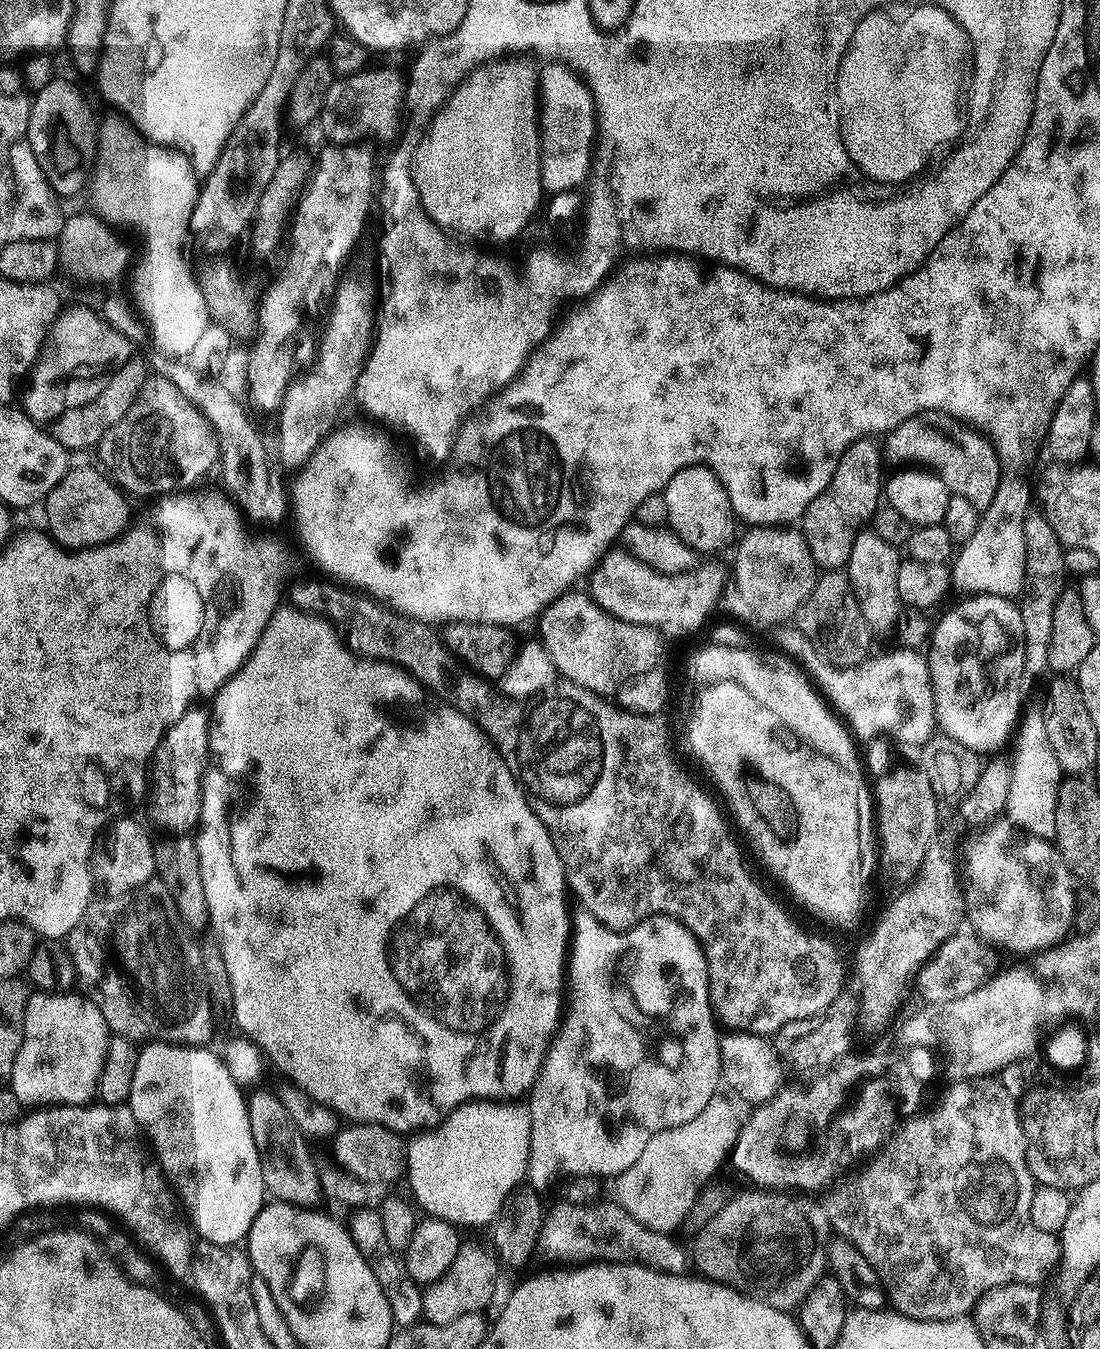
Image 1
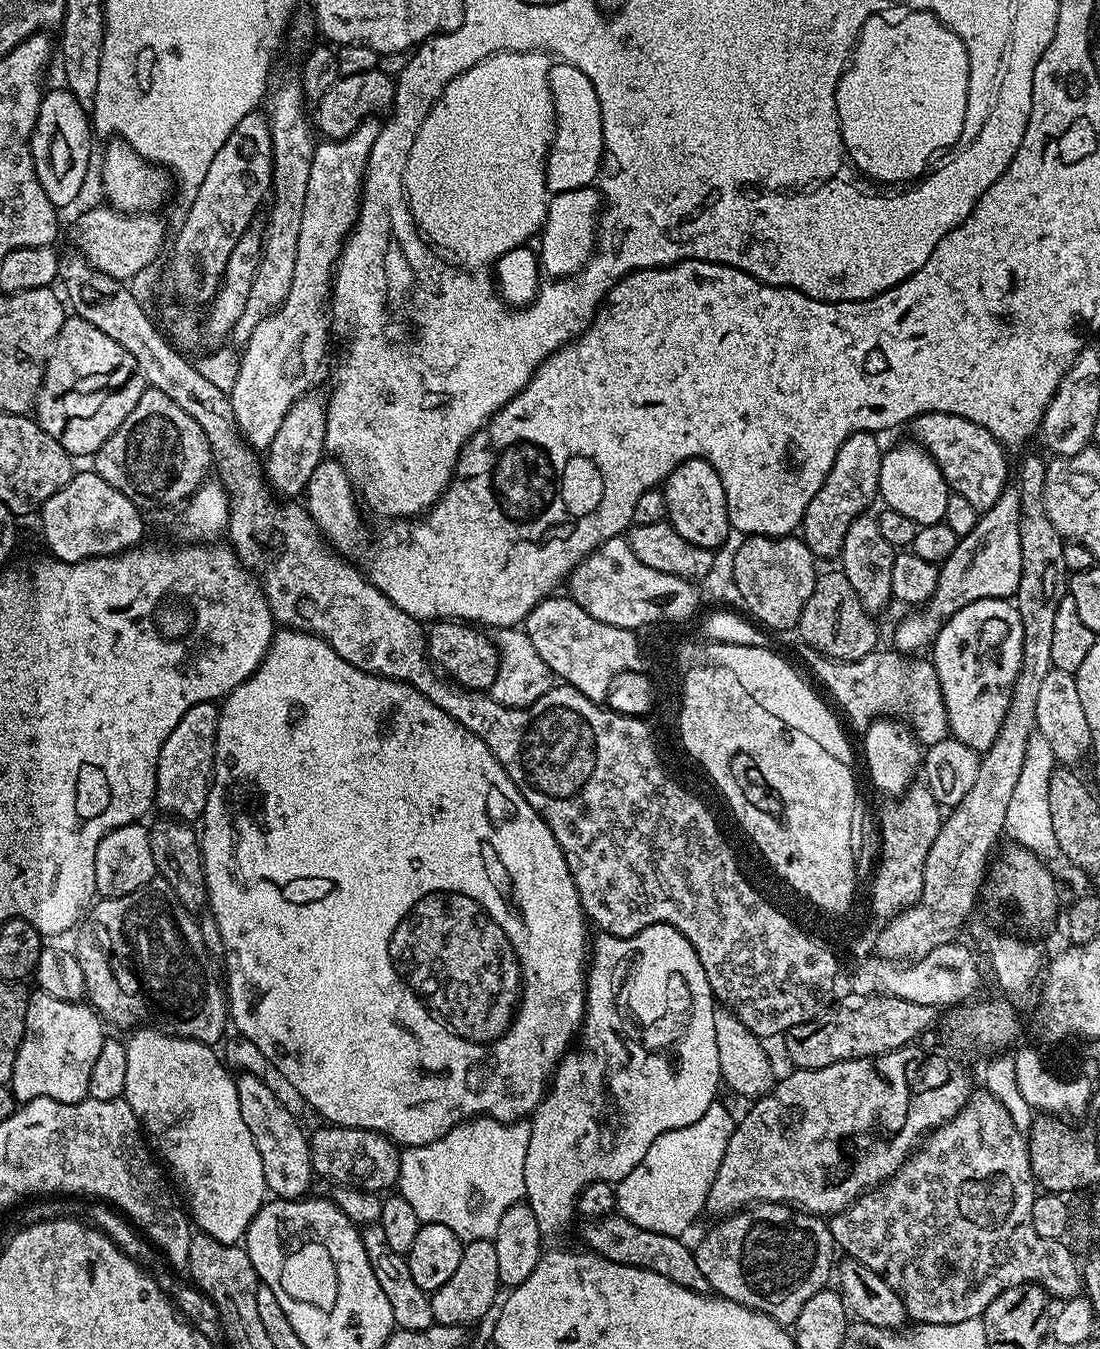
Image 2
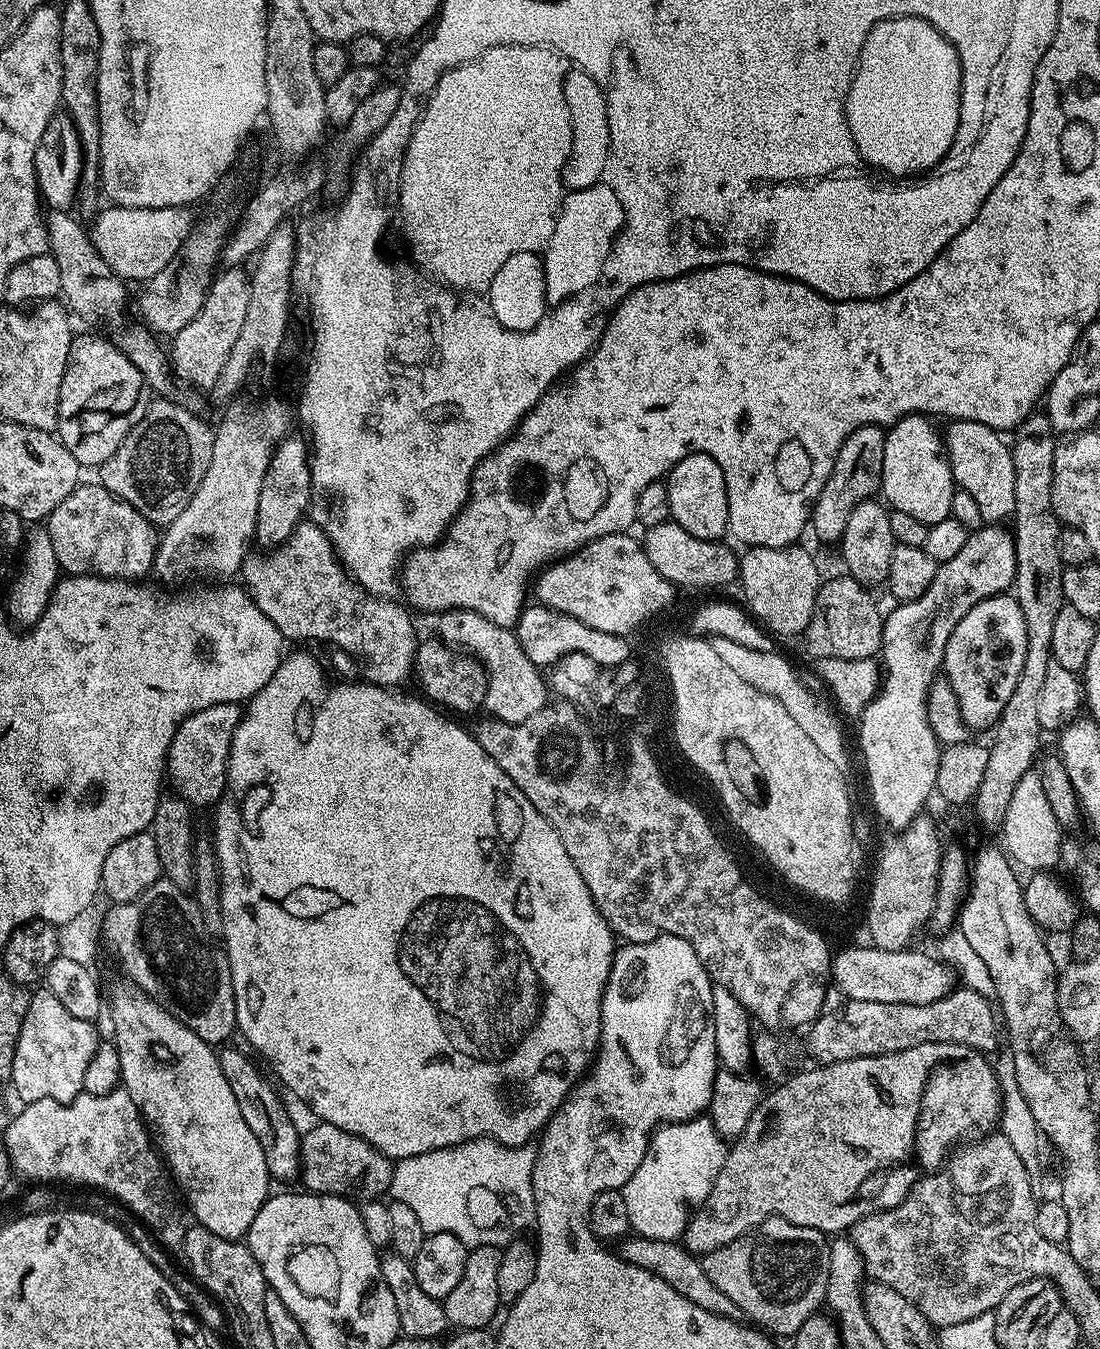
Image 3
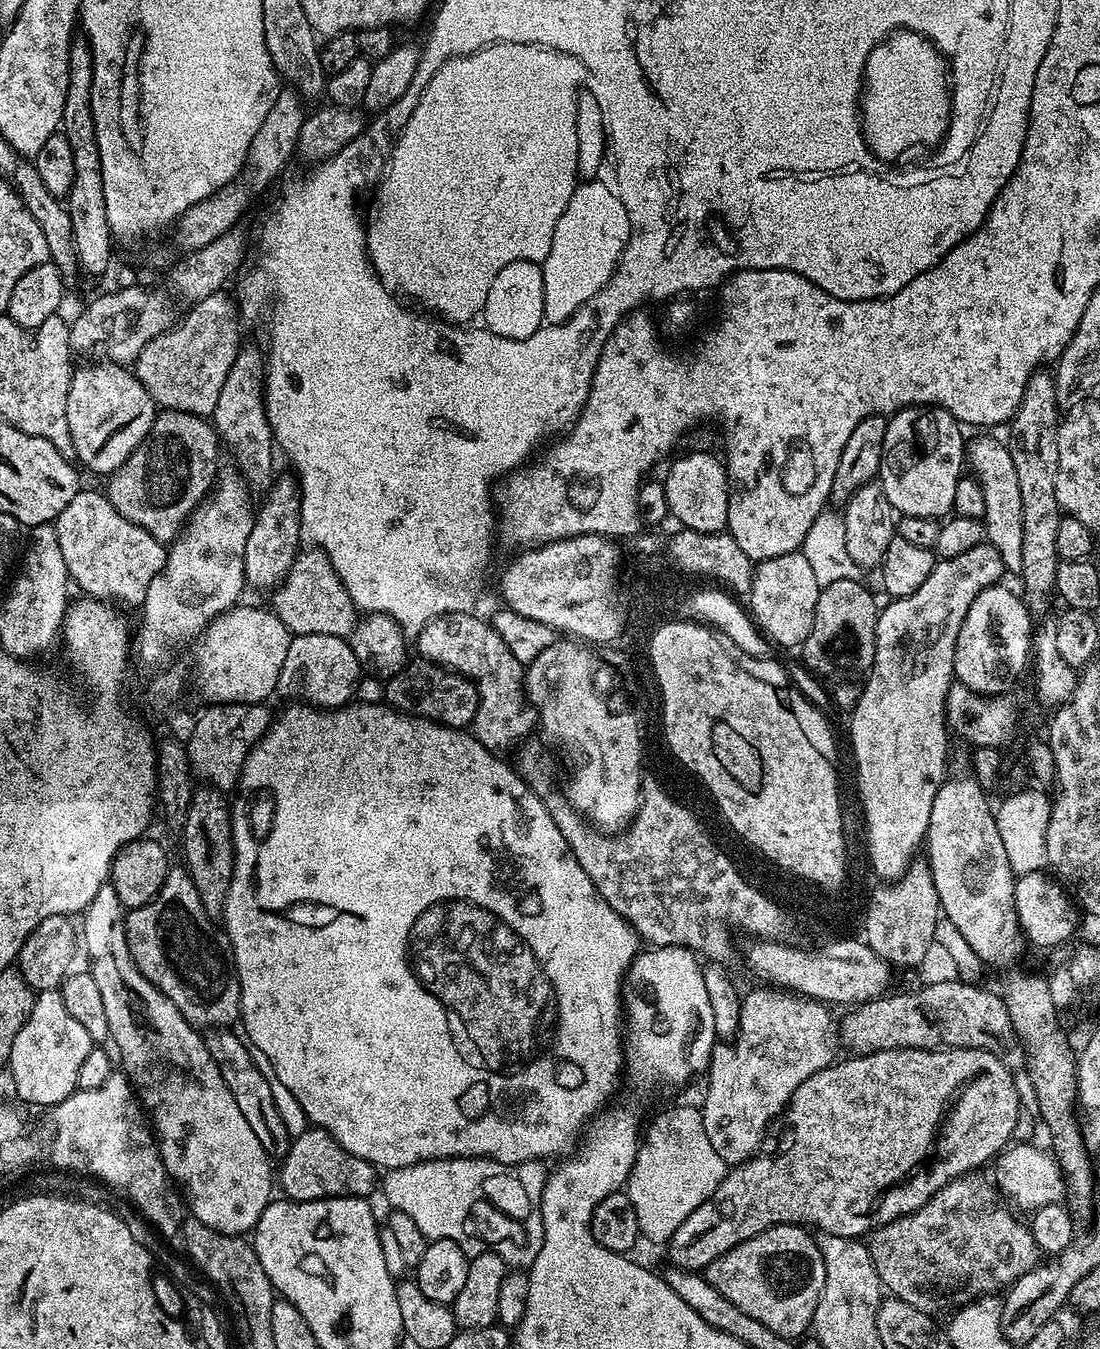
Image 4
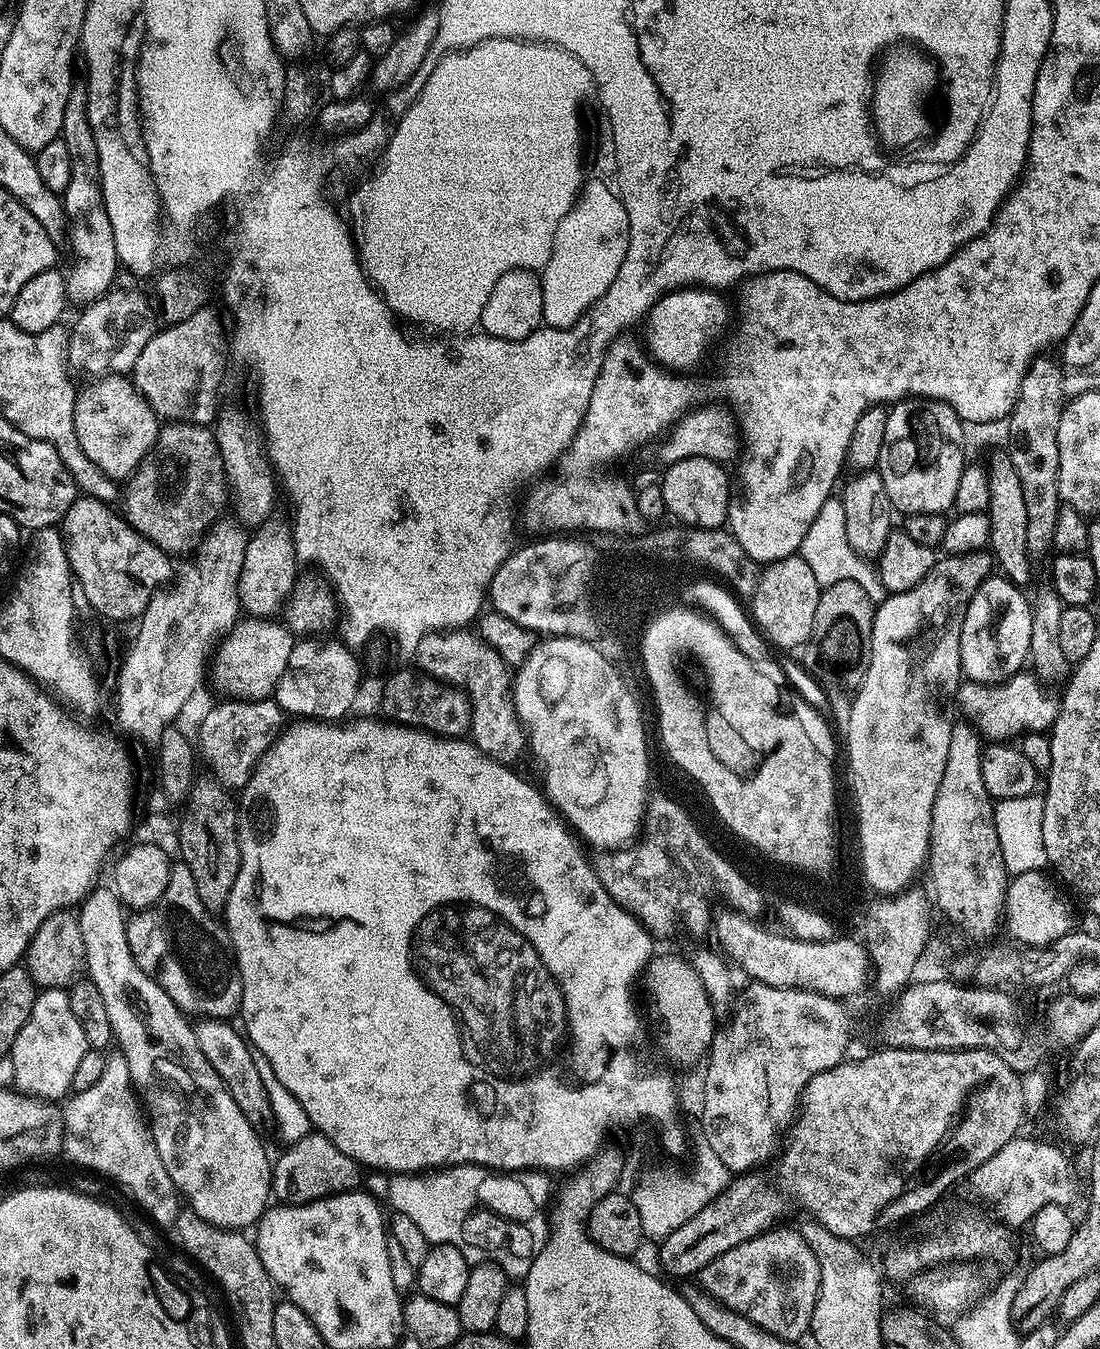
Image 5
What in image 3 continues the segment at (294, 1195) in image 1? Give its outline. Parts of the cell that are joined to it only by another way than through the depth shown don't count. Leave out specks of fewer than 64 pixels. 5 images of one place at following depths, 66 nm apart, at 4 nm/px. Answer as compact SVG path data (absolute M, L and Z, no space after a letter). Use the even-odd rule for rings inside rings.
M232 1046L221 1047L218 1052L222 1074L226 1074L226 1082L230 1082L230 1090L234 1090L234 1099L238 1102L238 1110L242 1110L242 1119L246 1122L246 1126L250 1126L254 1138L258 1138L258 1146L262 1146L262 1154L266 1154L266 1170L269 1177L273 1181L295 1181L300 1175L301 1129L296 1129L287 1106L280 1101L280 1096L276 1093L277 1085L271 1079L268 1081L260 1073L261 1065L259 1063L256 1065L251 1060L253 1057L243 1047L242 1049L228 1047Z

